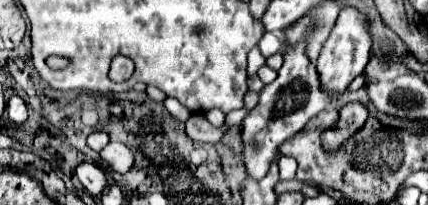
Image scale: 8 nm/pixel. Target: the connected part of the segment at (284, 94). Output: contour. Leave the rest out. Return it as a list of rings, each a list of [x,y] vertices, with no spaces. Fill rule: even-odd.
[[[305,41],[285,43],[283,57],[285,63],[279,69],[277,79],[261,89],[257,107],[253,107],[249,117],[245,117],[243,121],[243,131],[241,131],[245,143],[243,161],[251,177],[265,177],[269,163],[275,159],[279,145],[285,143],[289,137],[293,137],[293,133],[299,133],[311,117],[321,113],[337,97],[337,93],[327,93],[321,87],[315,63],[307,57]]]

